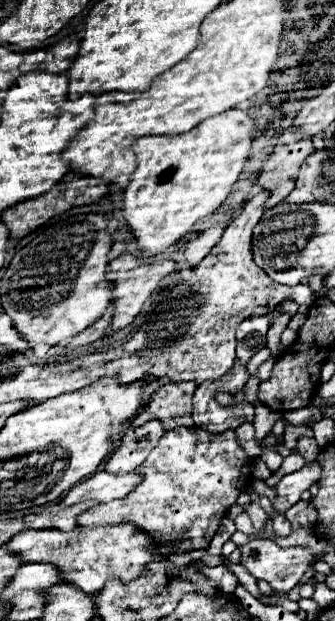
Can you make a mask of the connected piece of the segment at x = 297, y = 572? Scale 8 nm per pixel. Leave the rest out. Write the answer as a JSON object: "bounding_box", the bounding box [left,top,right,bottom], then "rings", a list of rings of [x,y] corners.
{"bounding_box":[240,540,314,592],"rings":[[[256,540],[240,546],[240,564],[258,580],[266,580],[276,592],[290,592],[304,570],[314,566],[306,548],[280,548],[270,540]]]}

